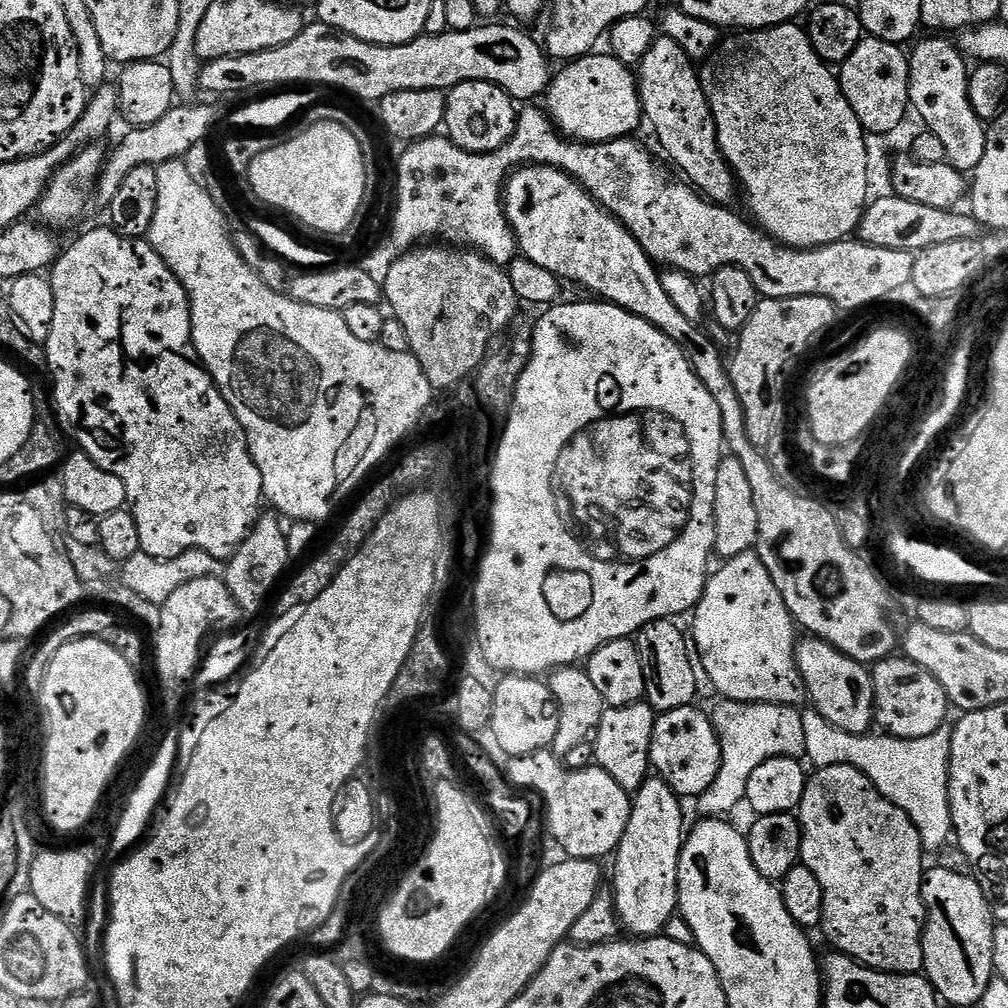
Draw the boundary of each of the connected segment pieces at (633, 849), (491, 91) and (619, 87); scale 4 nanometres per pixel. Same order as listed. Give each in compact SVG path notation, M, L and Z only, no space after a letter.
M655 774L649 775L632 800L630 822L622 842L614 853L616 860L616 914L623 931L636 938L658 936L677 915L678 862L684 848L686 827L684 812L680 809L681 797L668 785L668 781Z
M462 82L447 89L444 128L449 140L467 152L493 152L503 146L516 129L517 105L511 96L490 82Z
M589 54L563 65L561 72L552 77L546 93L546 111L552 117L553 124L560 129L569 140L582 144L601 144L611 140L623 140L633 135L639 124L642 124L642 109L640 107L640 90L637 77L629 65L617 60L611 54L596 56Z

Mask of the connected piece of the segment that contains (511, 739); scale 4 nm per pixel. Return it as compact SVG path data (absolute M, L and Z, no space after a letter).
M508 674L493 691L493 718L491 734L496 735L496 744L505 752L505 757L529 756L531 752L545 751L555 742L558 734L559 706L554 694L543 679L534 676Z

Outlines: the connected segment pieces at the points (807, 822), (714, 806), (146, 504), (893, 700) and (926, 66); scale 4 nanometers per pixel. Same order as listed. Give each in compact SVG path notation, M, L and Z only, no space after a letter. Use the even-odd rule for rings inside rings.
M826 766L825 768L816 768L813 773L808 776L808 784L804 788L802 802L798 809L800 858L802 863L812 871L814 878L818 878L818 882L822 886L822 894L824 895L822 933L824 932L825 938L832 943L831 947L835 951L843 952L845 956L851 956L853 960L857 960L859 964L863 964L866 968L875 968L877 972L890 972L902 976L915 976L923 973L926 913L922 893L924 891L924 873L926 871L926 863L924 864L926 853L914 822L903 810L898 806L894 806L894 802L886 799L876 789L874 782L870 782L870 778L866 778L866 774L862 774L855 766Z
M724 700L710 712L716 735L720 738L720 769L718 778L698 797L700 816L724 818L746 800L746 782L750 774L770 758L804 756L806 733L802 730L802 712L790 704L742 704Z
M111 227L96 228L93 232L88 232L85 236L80 236L72 245L65 247L60 255L56 258L56 263L50 269L50 279L52 281L52 289L54 290L54 322L50 326L50 334L46 345L46 368L47 371L52 371L52 384L56 387L56 408L60 411L60 420L66 427L72 431L72 436L77 440L79 451L84 452L90 458L94 458L94 462L98 462L98 466L102 466L102 470L110 470L110 474L115 474L117 478L122 478L122 486L126 486L126 494L128 495L127 507L134 514L134 522L138 522L138 538L140 539L140 551L146 555L160 560L173 560L178 558L180 554L185 554L187 551L200 550L206 554L213 555L214 558L222 561L227 561L236 553L238 545L252 533L252 527L262 515L260 504L264 500L264 487L262 486L262 474L258 474L258 466L254 466L254 458L248 453L248 439L244 433L244 427L238 422L238 418L232 412L232 408L226 402L226 398L218 390L218 386L212 380L212 375L208 369L200 363L200 355L196 352L196 347L192 341L192 311L190 310L190 302L186 290L182 286L182 282L170 270L170 266L166 266L164 259L156 253L152 245L147 239L129 240L126 236L119 236L112 231Z
M889 658L879 660L871 669L872 689L876 695L875 723L880 724L885 733L897 736L899 740L926 738L926 734L934 734L939 728L945 727L944 720L950 713L950 705L946 690L922 666L910 659Z
M924 40L920 44L920 68L918 64L918 76L924 79L924 92L928 95L928 124L927 131L942 142L944 160L953 164L959 172L971 174L975 172L978 162L982 162L982 154L986 154L986 131L985 121L974 114L974 106L970 102L968 93L968 77L970 75L970 64L963 52L955 43L948 40Z

